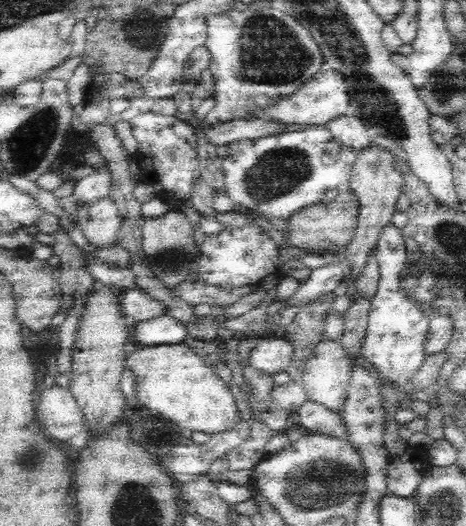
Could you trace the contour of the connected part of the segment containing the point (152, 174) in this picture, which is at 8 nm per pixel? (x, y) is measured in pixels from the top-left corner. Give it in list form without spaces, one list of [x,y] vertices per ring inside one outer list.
[[[145,112],[131,118],[131,131],[137,141],[142,165],[139,181],[149,184],[160,197],[188,201],[195,180],[200,177],[193,128],[177,116]]]

